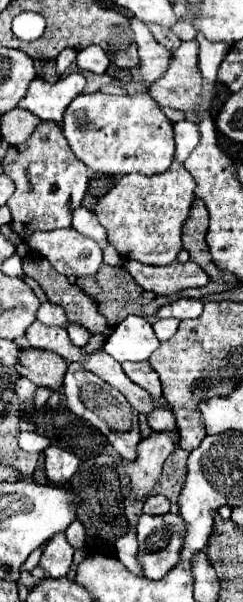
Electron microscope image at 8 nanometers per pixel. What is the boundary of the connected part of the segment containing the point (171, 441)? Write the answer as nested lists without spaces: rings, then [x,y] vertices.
[[[178,429],[174,433],[154,431],[152,435],[148,435],[140,441],[136,463],[128,463],[124,459],[124,467],[130,475],[130,495],[144,499],[144,497],[148,497],[148,493],[152,493],[154,485],[160,479],[162,465],[164,465],[166,457],[174,453],[178,441],[180,441]]]

